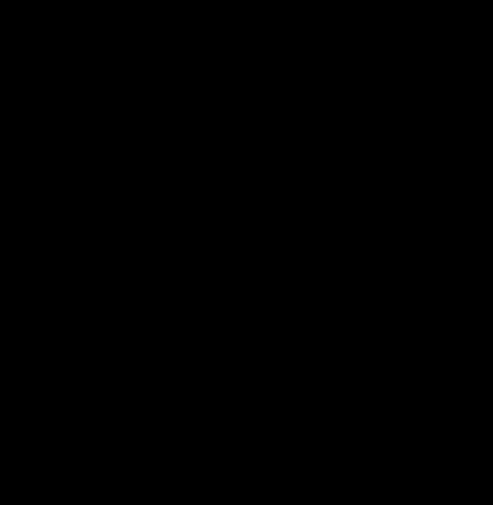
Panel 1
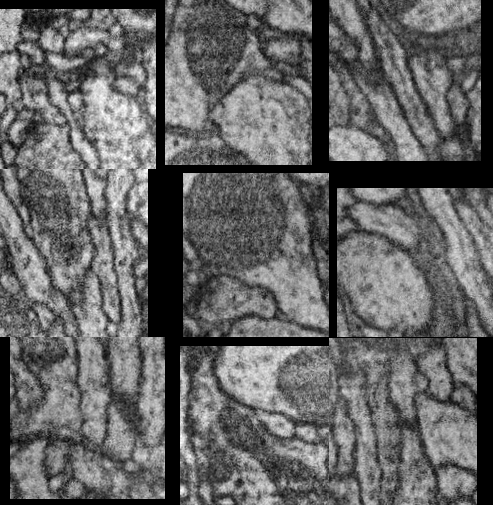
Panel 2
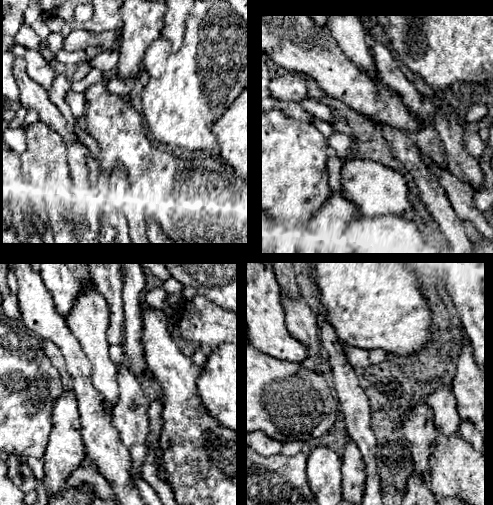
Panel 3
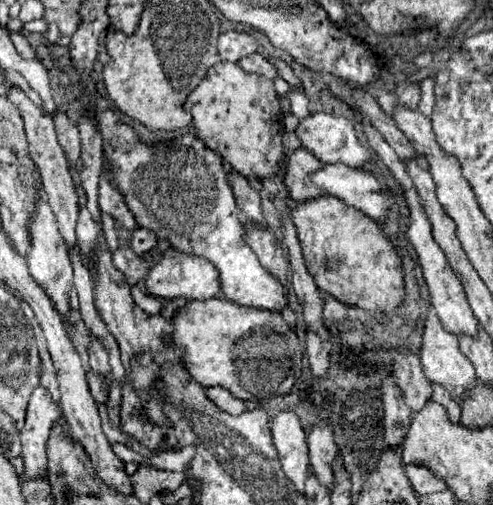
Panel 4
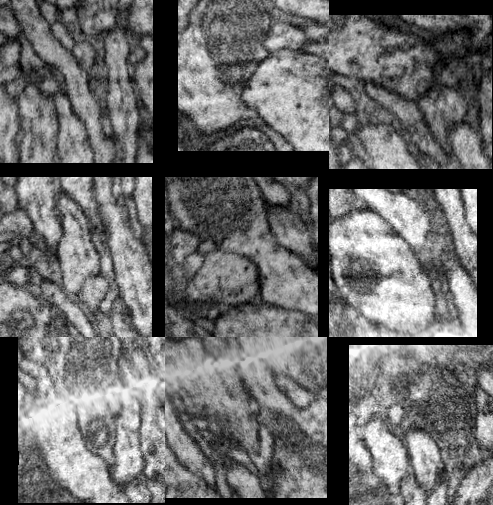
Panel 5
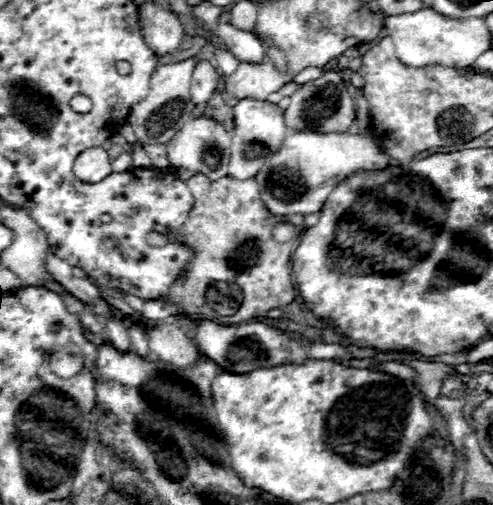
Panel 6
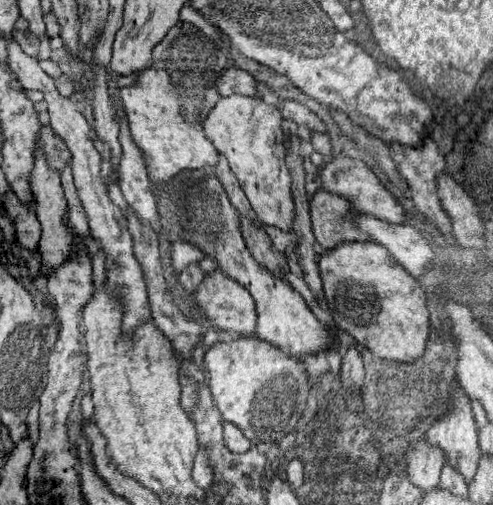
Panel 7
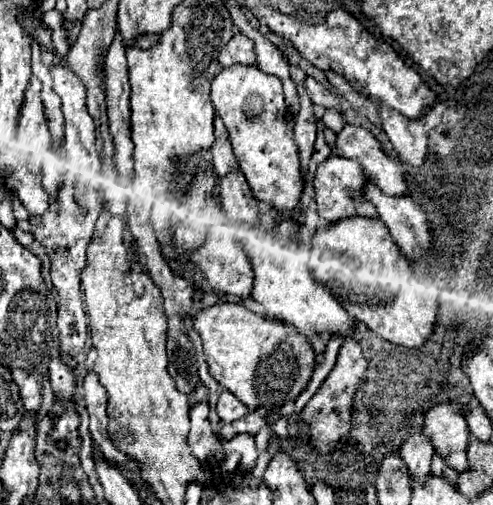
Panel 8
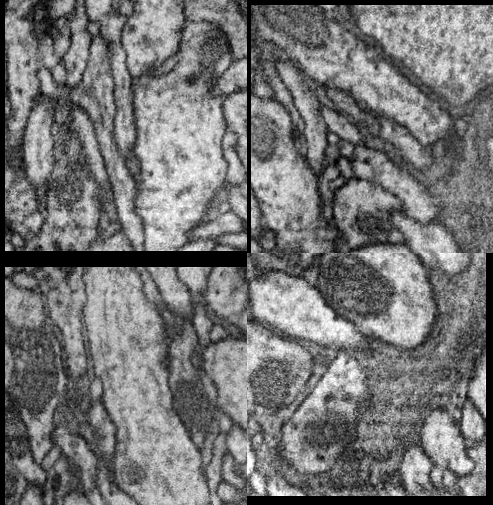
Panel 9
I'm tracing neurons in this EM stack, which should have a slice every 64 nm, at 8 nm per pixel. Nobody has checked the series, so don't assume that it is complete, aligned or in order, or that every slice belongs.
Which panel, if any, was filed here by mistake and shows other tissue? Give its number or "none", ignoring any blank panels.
6

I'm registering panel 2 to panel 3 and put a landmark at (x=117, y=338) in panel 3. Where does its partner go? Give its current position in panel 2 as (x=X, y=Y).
(x=111, y=311)

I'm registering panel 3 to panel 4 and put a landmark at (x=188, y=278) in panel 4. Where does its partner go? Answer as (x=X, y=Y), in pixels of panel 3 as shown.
(x=223, y=326)

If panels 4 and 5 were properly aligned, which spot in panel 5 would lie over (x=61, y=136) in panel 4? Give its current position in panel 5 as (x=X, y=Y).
(x=96, y=141)

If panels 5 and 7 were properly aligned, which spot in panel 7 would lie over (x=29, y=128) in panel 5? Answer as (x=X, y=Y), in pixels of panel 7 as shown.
(x=11, y=132)

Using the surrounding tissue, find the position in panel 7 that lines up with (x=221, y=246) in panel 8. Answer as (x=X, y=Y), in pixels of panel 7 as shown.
(x=228, y=283)

